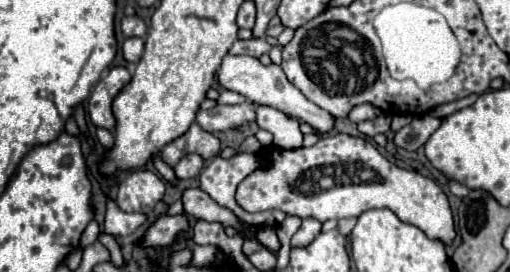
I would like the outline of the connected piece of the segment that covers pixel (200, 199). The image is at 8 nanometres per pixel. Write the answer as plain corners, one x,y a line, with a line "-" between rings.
187,188
181,196
181,202
183,210
193,218
221,222
223,226
233,226
237,230
245,230
247,236
253,236
247,232
247,226
243,226
233,212
227,212
227,208
219,208
219,204
215,204
215,200
211,200
211,196
207,196
201,188

